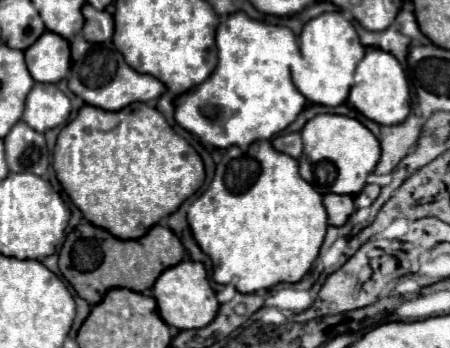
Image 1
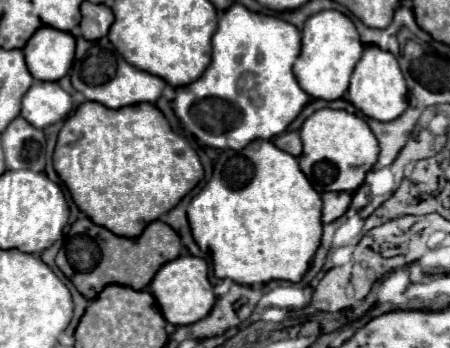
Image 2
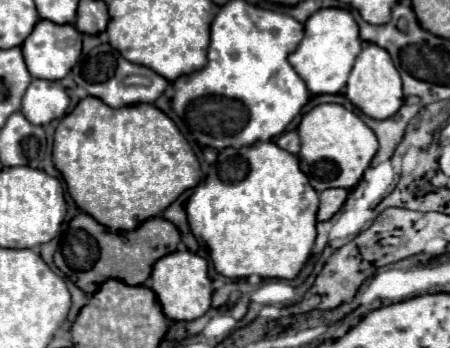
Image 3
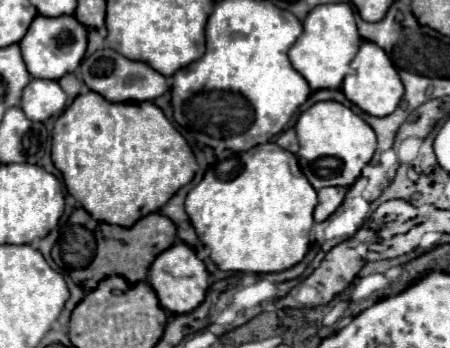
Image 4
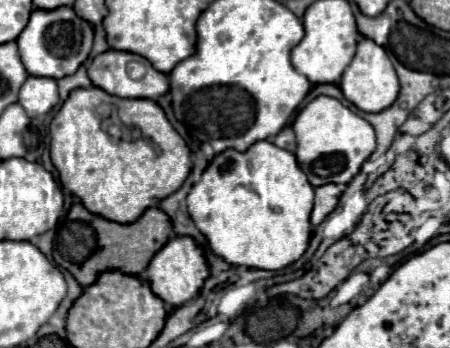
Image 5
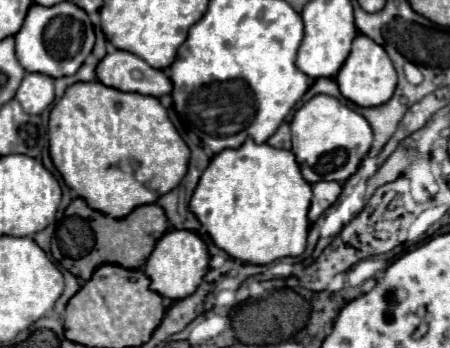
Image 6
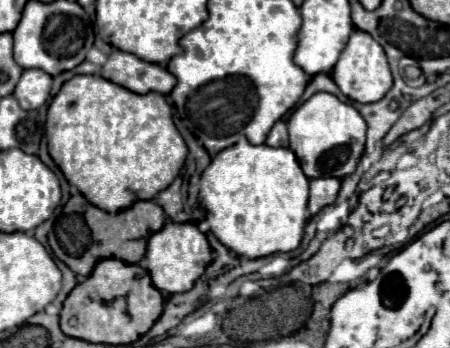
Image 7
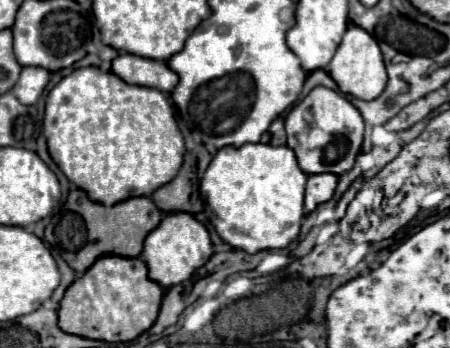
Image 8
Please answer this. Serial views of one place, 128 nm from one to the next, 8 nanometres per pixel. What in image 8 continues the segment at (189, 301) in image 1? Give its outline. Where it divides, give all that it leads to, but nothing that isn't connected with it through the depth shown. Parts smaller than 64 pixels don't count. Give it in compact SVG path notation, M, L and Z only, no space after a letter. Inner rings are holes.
M170 212L164 214L164 220L160 222L160 228L154 228L146 240L144 250L140 258L148 266L148 276L158 282L164 288L170 288L174 284L180 284L192 276L192 272L208 262L212 256L212 242L210 234L204 224L200 224L192 214L188 212Z

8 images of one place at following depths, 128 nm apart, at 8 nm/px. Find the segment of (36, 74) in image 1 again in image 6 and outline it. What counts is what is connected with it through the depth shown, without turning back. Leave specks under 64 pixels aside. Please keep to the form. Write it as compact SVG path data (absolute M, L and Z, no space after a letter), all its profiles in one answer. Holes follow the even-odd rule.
M60 2L50 8L40 6L40 4L32 4L32 8L28 10L28 16L26 16L20 32L14 36L14 40L16 40L16 56L26 72L42 72L52 78L60 78L60 76L72 76L82 66L84 58L92 52L94 28L92 28L88 14L72 2Z

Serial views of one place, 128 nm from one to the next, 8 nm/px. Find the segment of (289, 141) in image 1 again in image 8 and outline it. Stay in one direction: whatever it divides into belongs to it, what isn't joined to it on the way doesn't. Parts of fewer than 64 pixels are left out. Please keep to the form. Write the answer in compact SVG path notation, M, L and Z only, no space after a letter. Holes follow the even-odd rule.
M276 118L270 128L262 134L262 144L270 144L270 146L282 146L286 144L286 134L284 134L284 122L282 118Z

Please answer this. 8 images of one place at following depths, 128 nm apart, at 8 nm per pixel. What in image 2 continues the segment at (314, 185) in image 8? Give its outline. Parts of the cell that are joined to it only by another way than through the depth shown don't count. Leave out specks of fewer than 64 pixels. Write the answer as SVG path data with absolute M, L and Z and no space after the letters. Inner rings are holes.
M324 192L322 194L322 222L334 222L336 218L340 218L348 206L350 206L352 194L350 192Z

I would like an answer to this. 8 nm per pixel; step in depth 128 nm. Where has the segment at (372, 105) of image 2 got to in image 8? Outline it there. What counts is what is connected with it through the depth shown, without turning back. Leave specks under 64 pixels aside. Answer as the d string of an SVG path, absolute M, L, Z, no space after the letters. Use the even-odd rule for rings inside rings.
M350 24L332 62L328 64L328 74L334 78L334 82L338 84L340 92L344 94L352 94L360 100L374 100L382 94L384 86L386 86L386 68L384 68L384 60L382 60L382 52L380 46L376 44L376 40L364 32L364 28Z

